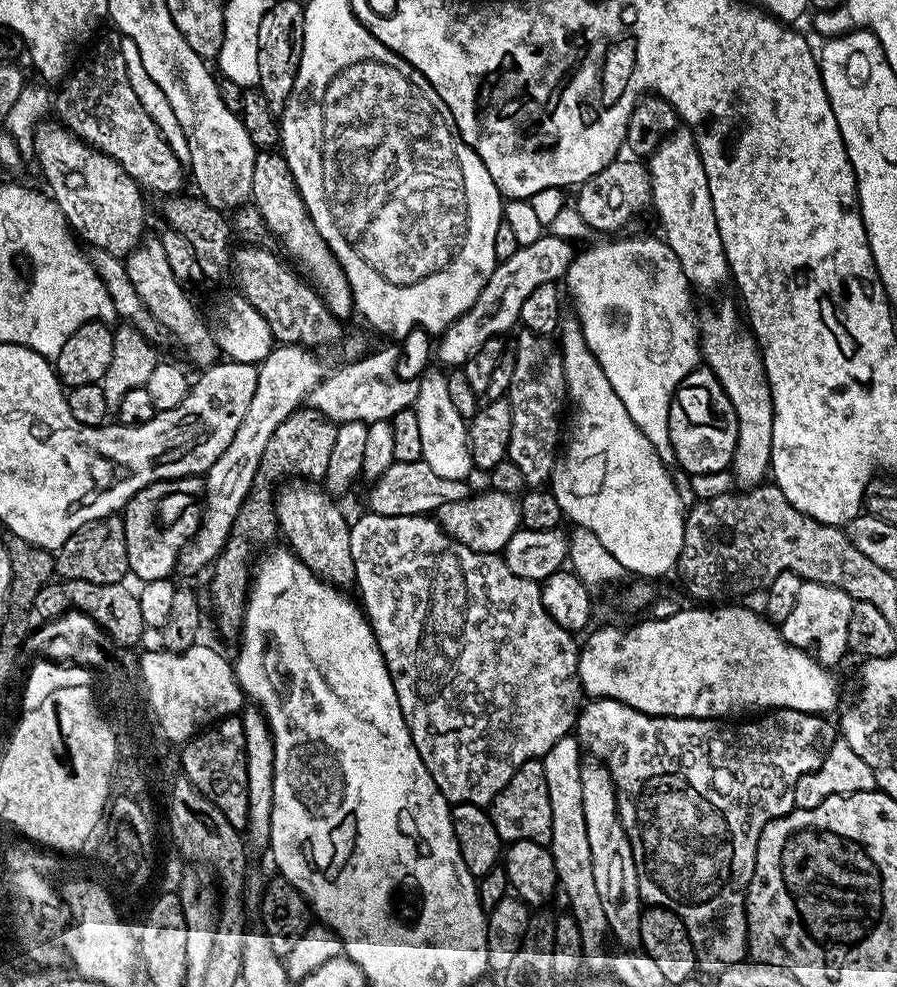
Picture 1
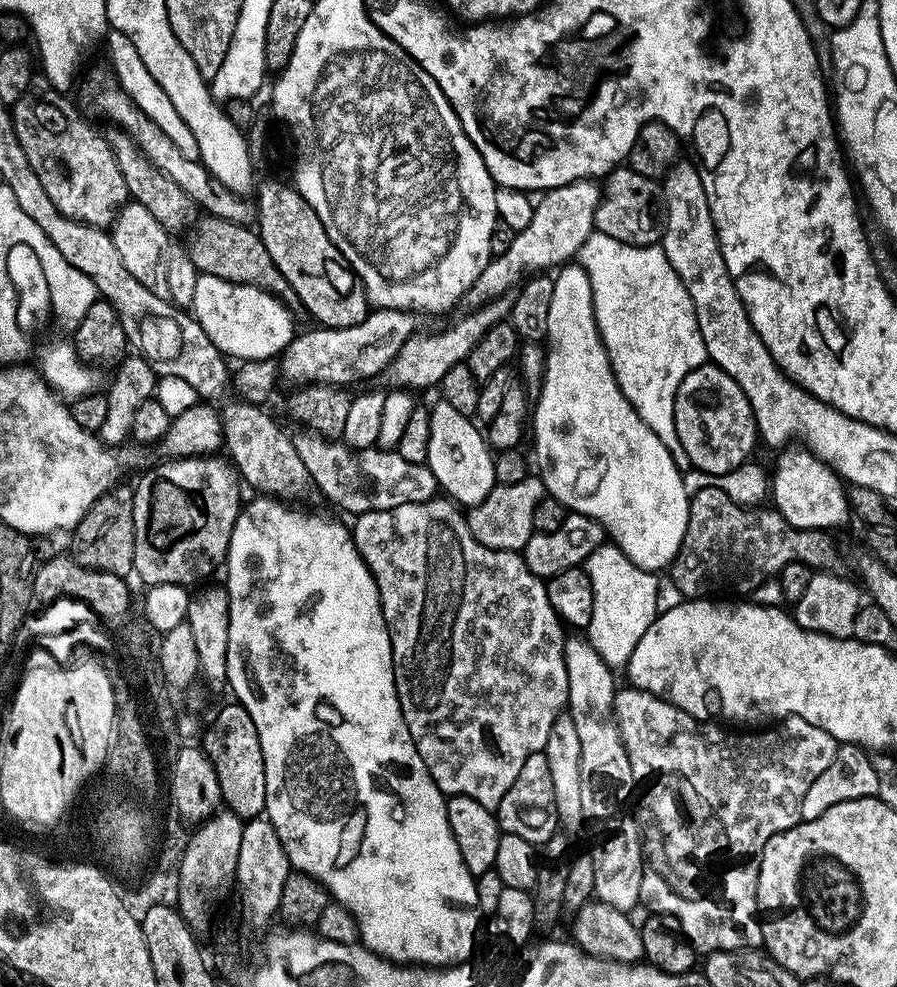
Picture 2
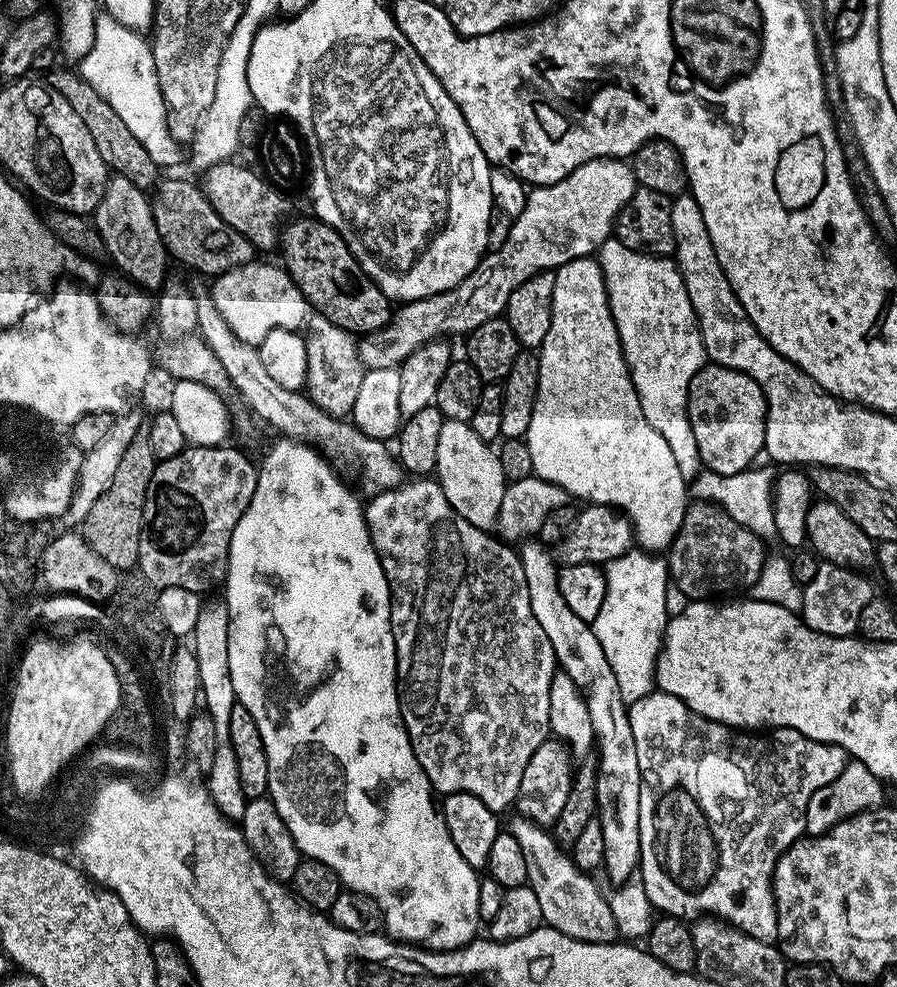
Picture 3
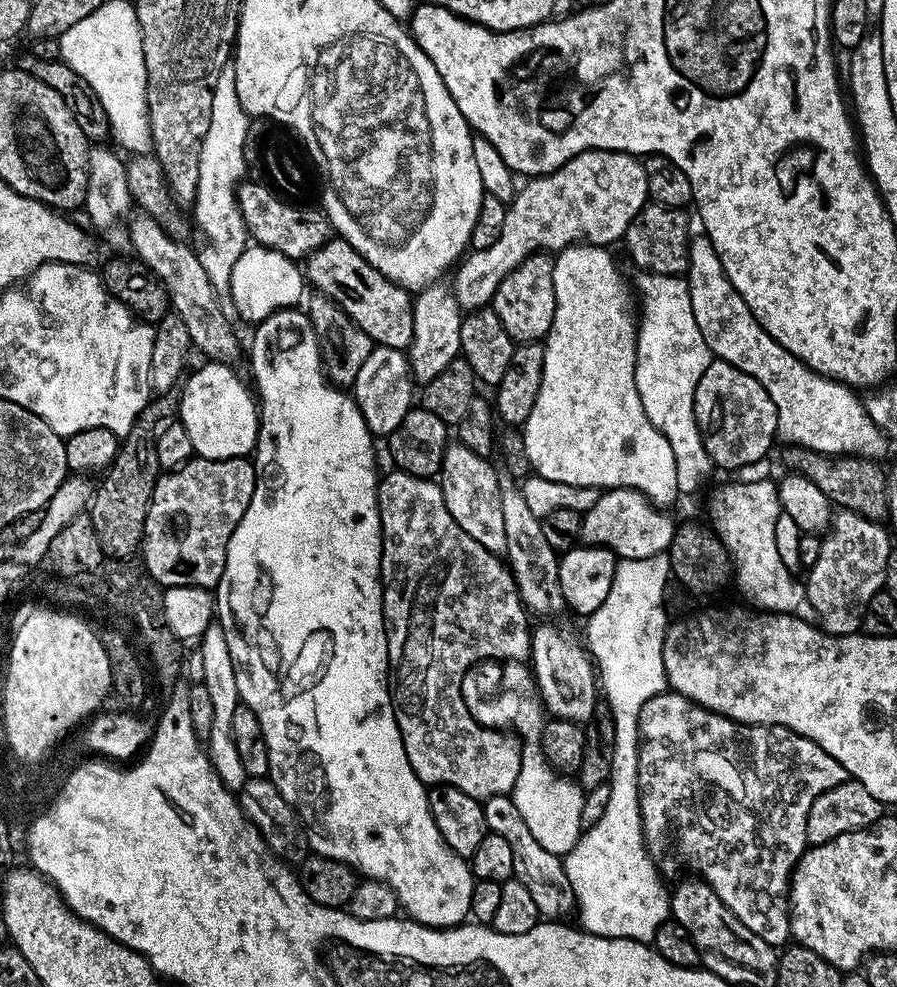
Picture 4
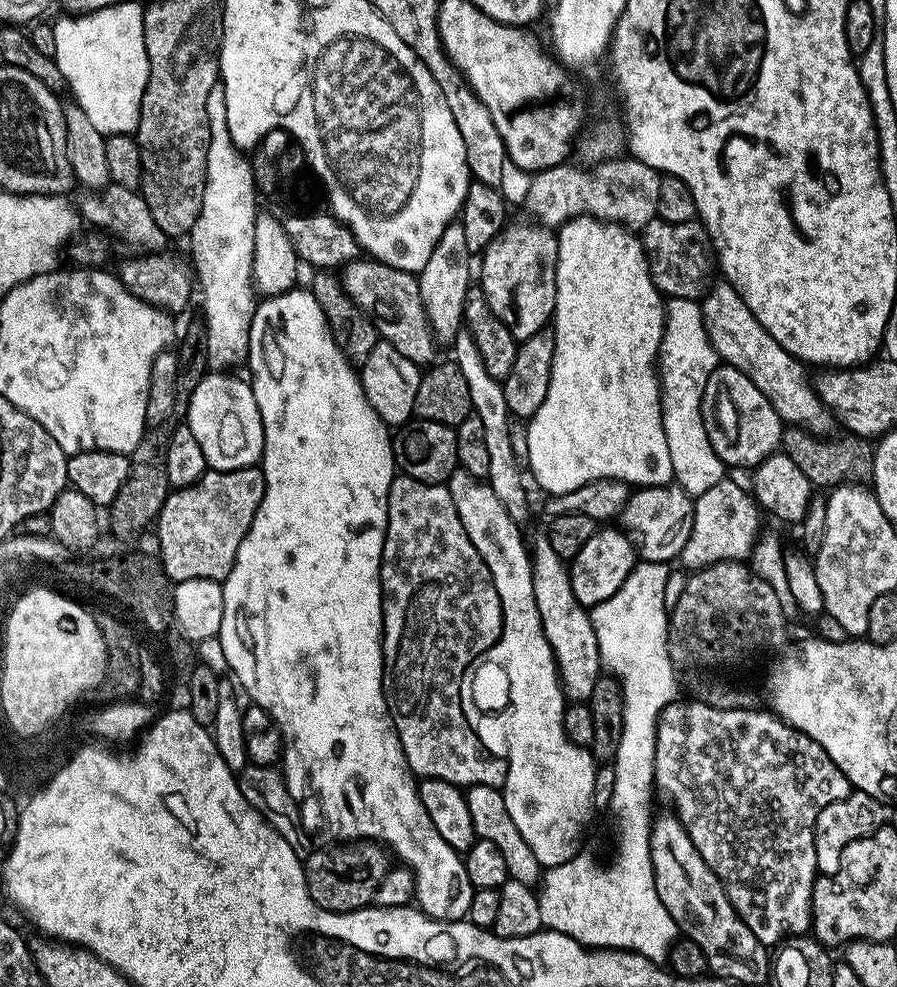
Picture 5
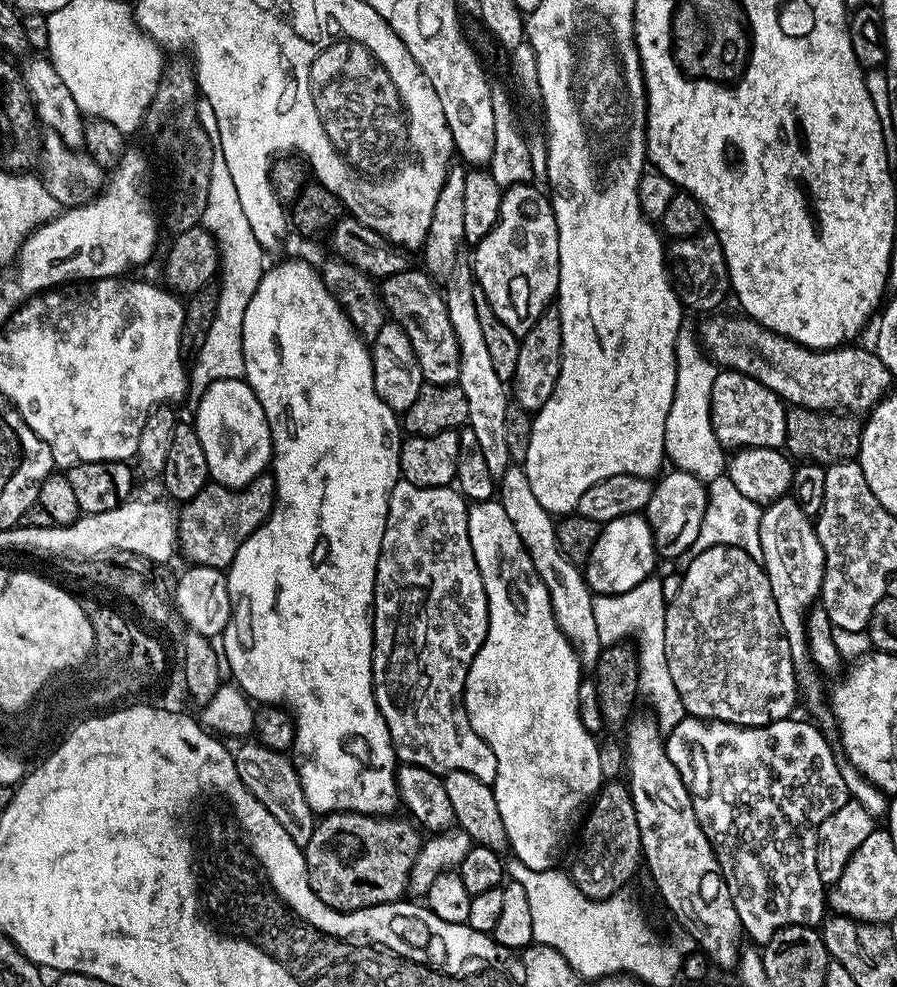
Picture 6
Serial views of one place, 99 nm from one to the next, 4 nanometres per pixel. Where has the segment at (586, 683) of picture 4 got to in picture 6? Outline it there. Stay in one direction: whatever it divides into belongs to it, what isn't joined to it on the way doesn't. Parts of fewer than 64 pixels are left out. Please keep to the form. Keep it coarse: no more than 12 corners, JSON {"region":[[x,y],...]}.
{"region":[[523,467],[498,499],[550,594],[558,626],[595,669],[601,642],[593,591],[562,554],[556,520]]}

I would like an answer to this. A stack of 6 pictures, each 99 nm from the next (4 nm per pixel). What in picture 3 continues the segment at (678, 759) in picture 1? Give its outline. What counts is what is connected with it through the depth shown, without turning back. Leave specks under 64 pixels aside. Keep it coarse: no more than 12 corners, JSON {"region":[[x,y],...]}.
{"region":[[628,704],[638,880],[776,944],[772,875],[850,759]]}

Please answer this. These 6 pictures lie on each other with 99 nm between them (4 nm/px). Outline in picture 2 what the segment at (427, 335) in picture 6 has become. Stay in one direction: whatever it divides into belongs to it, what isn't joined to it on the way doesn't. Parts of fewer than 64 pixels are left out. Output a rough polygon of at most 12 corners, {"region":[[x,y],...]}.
{"region":[[288,182],[254,192],[254,224],[291,295],[354,327],[364,283]]}

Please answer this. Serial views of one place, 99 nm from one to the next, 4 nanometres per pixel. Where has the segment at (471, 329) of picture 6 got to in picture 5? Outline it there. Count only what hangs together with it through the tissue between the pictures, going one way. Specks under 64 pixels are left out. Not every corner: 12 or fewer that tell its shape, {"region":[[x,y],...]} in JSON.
{"region":[[461,330],[451,359],[482,420],[486,483],[506,514],[528,516],[528,492],[510,447],[504,385],[490,378],[474,338]]}

